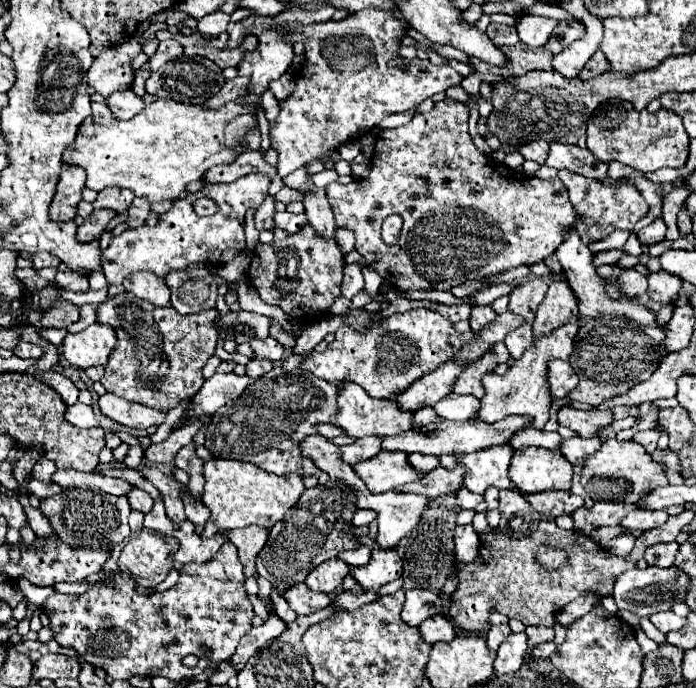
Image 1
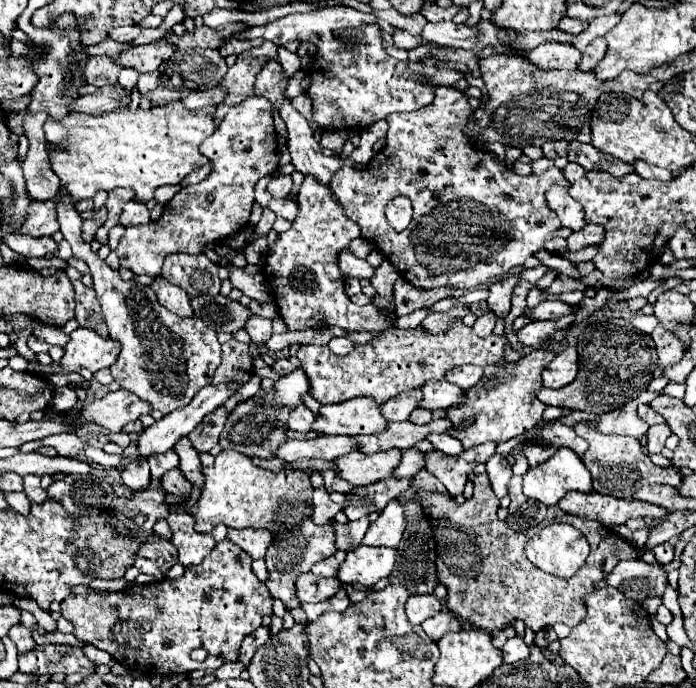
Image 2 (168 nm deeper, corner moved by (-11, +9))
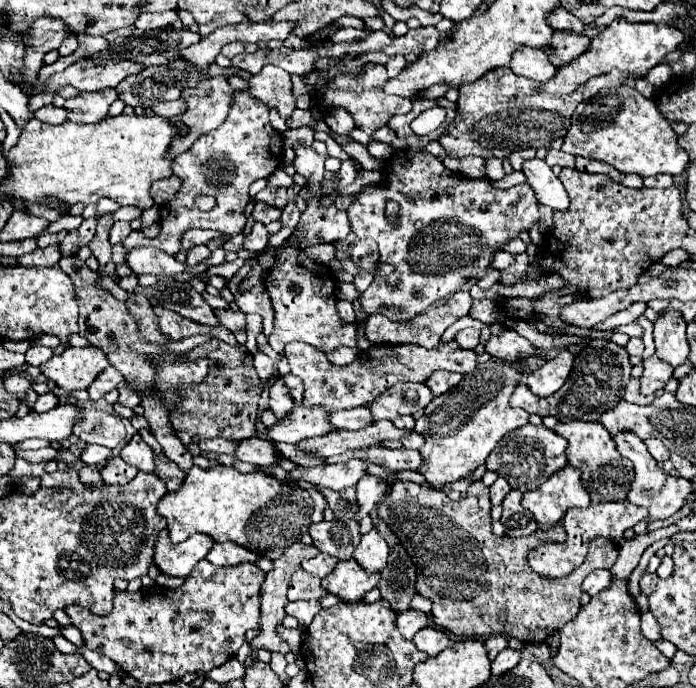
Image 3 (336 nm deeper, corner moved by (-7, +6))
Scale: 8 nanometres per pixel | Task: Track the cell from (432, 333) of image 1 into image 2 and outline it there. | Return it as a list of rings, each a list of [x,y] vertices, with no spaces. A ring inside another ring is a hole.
[[[458,320],[448,328],[448,332],[428,334],[420,328],[390,328],[374,336],[368,344],[356,344],[354,350],[346,356],[334,354],[326,344],[324,346],[300,346],[298,358],[302,370],[310,378],[312,396],[320,404],[336,404],[356,396],[372,396],[378,404],[390,400],[392,396],[414,390],[424,384],[424,380],[444,380],[446,374],[462,364],[474,366],[494,366],[504,362],[508,338],[506,336],[476,336],[468,326]]]

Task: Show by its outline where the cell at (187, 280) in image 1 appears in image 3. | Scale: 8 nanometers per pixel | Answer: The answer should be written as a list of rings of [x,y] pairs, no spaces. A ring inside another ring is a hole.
[[[136,247],[126,253],[128,267],[134,273],[164,273],[164,275],[176,275],[186,269],[184,263],[178,263],[172,255],[152,249],[152,247]]]

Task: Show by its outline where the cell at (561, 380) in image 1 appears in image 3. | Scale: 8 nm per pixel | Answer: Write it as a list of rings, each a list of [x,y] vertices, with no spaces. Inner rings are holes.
[[[562,349],[554,359],[546,361],[540,369],[532,371],[526,377],[526,385],[534,395],[550,397],[554,395],[570,375],[574,363],[574,355],[568,349]]]

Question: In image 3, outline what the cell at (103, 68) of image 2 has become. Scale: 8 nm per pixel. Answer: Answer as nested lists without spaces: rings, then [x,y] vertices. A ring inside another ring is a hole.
[[[102,89],[94,93],[80,93],[78,97],[66,99],[64,109],[68,111],[66,121],[74,123],[100,123],[100,119],[106,119],[108,107],[118,99],[118,93],[114,89]]]

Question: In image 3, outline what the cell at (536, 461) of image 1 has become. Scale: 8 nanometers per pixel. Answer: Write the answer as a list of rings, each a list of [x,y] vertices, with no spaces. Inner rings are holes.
[[[566,465],[552,475],[538,491],[524,493],[522,507],[530,511],[538,525],[552,527],[562,521],[570,507],[588,507],[590,497],[582,487],[580,471]]]

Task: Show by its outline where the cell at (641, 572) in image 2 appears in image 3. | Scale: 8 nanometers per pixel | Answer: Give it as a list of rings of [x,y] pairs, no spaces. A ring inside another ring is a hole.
[[[598,569],[598,571],[592,571],[592,573],[584,579],[582,589],[584,589],[590,597],[594,597],[596,593],[600,593],[600,591],[608,589],[610,581],[612,581],[610,571],[606,571],[606,569]]]

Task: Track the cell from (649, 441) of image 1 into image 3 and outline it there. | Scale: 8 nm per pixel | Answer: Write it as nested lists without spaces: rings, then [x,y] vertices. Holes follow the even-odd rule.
[[[646,439],[644,443],[646,443],[648,453],[650,453],[656,461],[666,461],[666,459],[670,459],[670,451],[662,445],[660,439]]]

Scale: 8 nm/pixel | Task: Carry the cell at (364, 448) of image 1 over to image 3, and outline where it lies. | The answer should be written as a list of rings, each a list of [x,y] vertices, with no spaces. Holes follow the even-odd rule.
[[[258,437],[240,441],[234,457],[252,465],[276,465],[278,463],[278,455],[274,453],[272,443],[266,439],[258,439]]]

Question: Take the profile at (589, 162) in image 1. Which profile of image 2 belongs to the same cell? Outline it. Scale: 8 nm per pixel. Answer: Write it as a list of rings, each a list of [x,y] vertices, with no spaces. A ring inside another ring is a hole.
[[[578,140],[568,144],[568,160],[584,166],[586,170],[604,170],[612,176],[626,176],[634,172],[632,164],[620,164],[620,160],[612,160],[612,156],[600,152],[592,144],[582,144]]]

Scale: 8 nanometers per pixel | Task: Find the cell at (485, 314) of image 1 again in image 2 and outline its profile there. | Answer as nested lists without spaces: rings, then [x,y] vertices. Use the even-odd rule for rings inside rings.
[[[490,310],[488,314],[484,314],[484,316],[480,316],[478,320],[476,320],[476,324],[472,326],[472,330],[478,334],[478,336],[482,336],[482,338],[486,338],[486,336],[490,336],[492,334],[492,330],[494,330],[494,326],[496,326],[496,314]]]

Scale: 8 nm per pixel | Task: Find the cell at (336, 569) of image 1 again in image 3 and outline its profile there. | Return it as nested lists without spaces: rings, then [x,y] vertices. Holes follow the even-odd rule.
[[[318,553],[316,557],[306,559],[306,563],[302,563],[300,567],[302,567],[306,573],[312,573],[312,575],[324,577],[324,575],[332,573],[332,569],[336,567],[336,563],[338,563],[338,559],[336,559],[336,557],[326,555],[326,553]]]

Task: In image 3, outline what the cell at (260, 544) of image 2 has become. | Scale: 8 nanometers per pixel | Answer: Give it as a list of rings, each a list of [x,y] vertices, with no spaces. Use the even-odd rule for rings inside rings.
[[[216,543],[210,553],[206,555],[206,559],[212,563],[212,565],[218,565],[218,567],[228,567],[228,565],[240,565],[240,563],[256,563],[260,557],[236,543]]]

